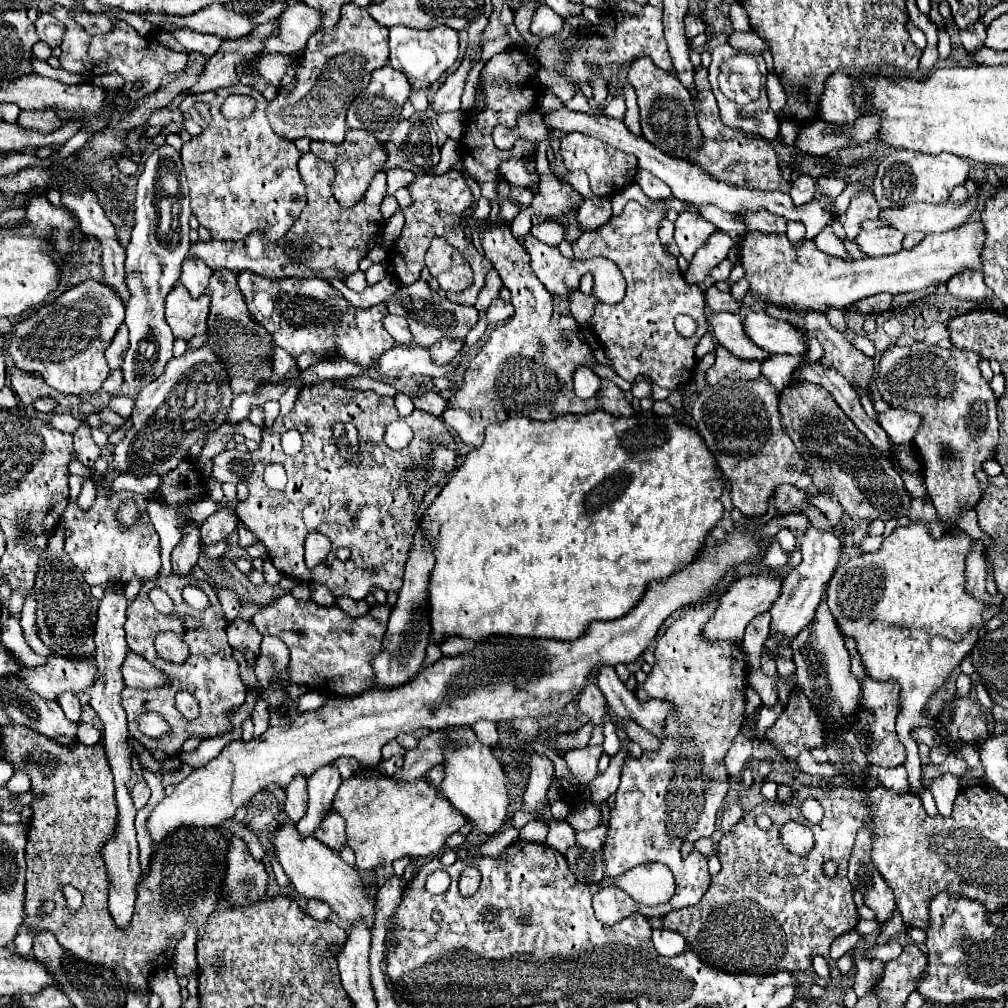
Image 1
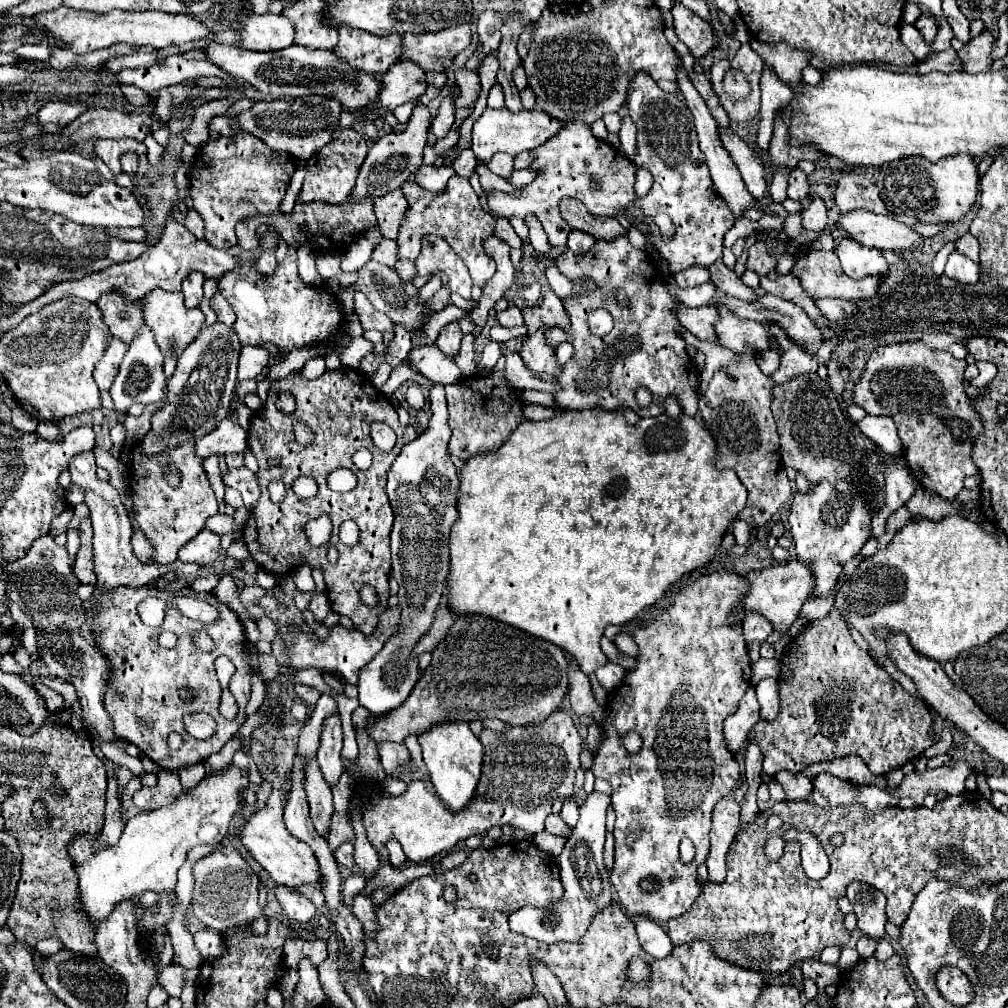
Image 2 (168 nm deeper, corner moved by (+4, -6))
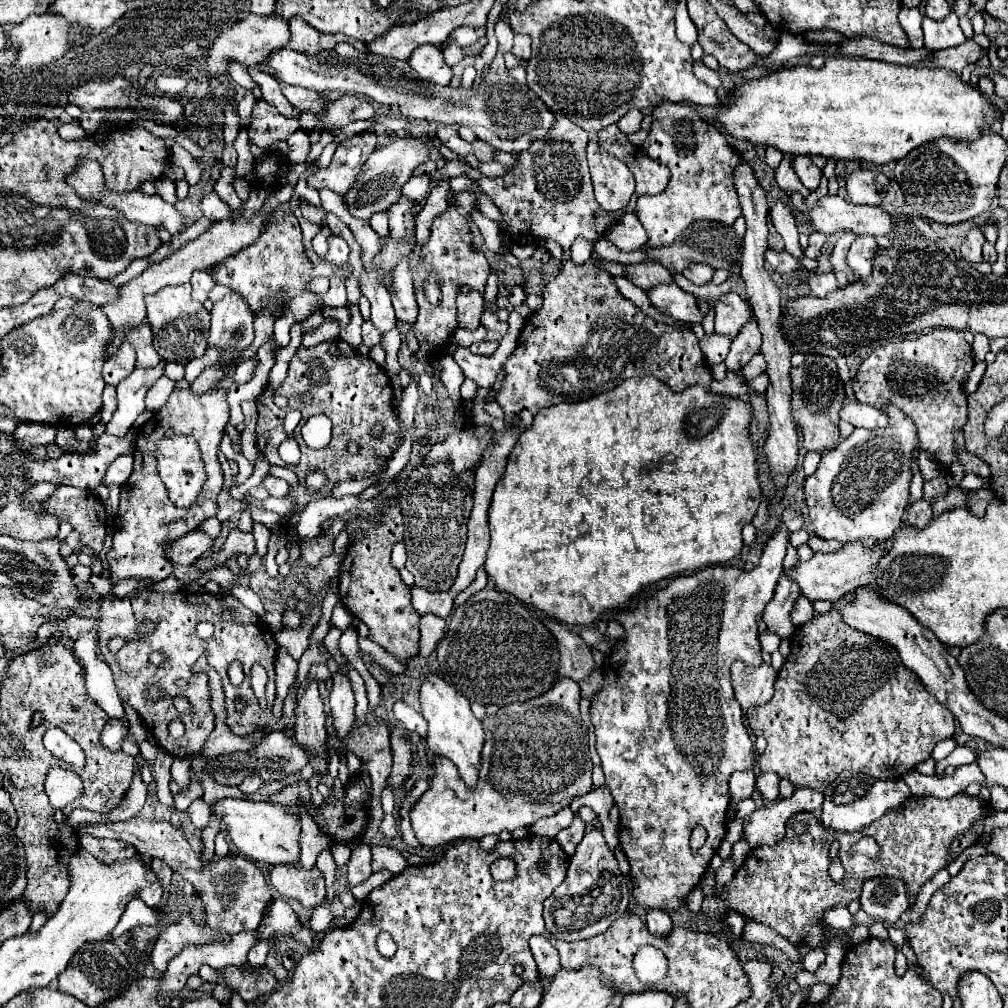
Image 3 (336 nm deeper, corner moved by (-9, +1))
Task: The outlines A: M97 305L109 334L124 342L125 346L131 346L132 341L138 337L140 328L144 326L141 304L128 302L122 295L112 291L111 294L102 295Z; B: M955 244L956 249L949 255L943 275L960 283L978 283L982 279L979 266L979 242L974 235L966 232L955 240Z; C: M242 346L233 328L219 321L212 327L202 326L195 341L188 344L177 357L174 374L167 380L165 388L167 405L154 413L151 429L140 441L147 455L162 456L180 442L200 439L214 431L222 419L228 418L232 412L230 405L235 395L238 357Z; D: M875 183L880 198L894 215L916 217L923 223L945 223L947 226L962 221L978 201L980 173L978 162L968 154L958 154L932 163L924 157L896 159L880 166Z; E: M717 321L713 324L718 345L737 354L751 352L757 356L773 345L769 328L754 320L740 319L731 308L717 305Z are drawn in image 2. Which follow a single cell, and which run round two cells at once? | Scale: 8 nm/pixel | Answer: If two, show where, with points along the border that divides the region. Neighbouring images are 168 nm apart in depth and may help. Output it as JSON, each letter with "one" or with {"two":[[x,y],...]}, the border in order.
{"A":"one","B":{"two":[[955,251],[959,251],[978,264]]},"C":"one","D":"one","E":"one"}

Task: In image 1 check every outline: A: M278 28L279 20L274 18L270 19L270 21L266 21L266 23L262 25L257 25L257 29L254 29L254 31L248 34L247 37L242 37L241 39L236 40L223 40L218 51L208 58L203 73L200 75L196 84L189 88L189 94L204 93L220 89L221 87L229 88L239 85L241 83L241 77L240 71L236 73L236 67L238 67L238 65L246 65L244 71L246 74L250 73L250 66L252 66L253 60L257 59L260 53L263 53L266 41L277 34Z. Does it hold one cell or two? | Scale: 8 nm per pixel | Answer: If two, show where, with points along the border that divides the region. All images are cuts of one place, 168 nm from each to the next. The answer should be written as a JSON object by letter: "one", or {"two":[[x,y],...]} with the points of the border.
{"A":"one"}

